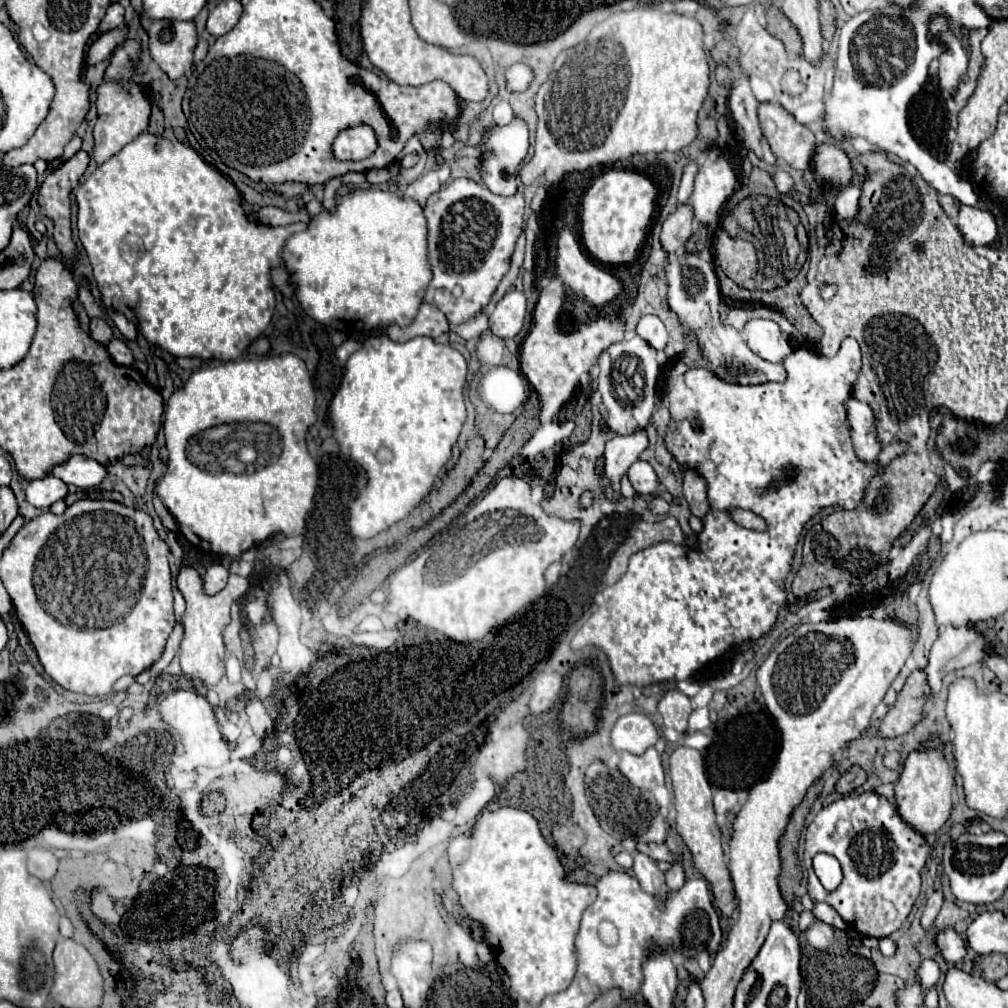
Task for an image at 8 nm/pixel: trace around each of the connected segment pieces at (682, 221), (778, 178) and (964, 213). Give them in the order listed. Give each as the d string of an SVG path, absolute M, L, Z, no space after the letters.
M677 207L677 211L671 213L663 221L663 229L661 229L663 251L669 255L669 253L675 253L677 249L681 249L687 243L687 239L691 237L691 227L693 227L691 207Z
M775 171L775 185L777 185L777 189L781 191L781 193L789 193L791 191L791 187L793 187L793 181L791 181L791 177L785 173L785 171Z
M959 207L957 229L969 245L991 245L997 237L997 225L991 213L979 207Z

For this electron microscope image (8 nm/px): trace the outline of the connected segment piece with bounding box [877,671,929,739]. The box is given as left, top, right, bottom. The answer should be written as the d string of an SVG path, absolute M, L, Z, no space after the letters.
M913 671L903 689L897 693L897 701L891 705L889 713L883 717L877 737L897 737L905 735L917 721L921 721L921 711L929 695L929 685L923 671Z

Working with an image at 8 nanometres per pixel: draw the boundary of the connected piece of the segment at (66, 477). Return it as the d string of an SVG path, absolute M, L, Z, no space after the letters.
M73 455L67 463L57 465L53 469L55 477L59 477L65 483L71 483L75 487L81 487L81 489L101 485L101 481L105 479L105 473L107 473L107 469L101 463L97 463L85 455Z

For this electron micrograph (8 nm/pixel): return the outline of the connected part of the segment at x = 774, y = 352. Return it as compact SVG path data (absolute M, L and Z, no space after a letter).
M771 319L747 321L745 337L749 349L767 361L783 361L793 351L789 337Z

